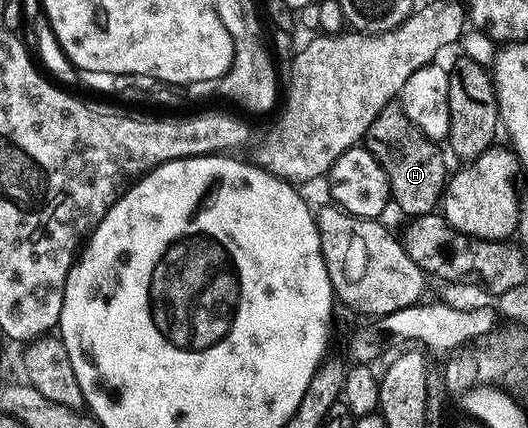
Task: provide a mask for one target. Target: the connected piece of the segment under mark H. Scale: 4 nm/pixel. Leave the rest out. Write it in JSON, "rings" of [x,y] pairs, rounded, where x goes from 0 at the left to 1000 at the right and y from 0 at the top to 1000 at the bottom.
{"rings":[[[744,234],[737,248],[723,252],[708,290],[701,290],[689,311],[686,339],[708,362],[716,383],[723,383],[742,442],[741,470],[761,498],[771,505],[814,500],[835,479],[852,414],[852,395],[841,381],[843,353],[828,334],[816,332],[784,290],[777,290],[756,236]]]}

